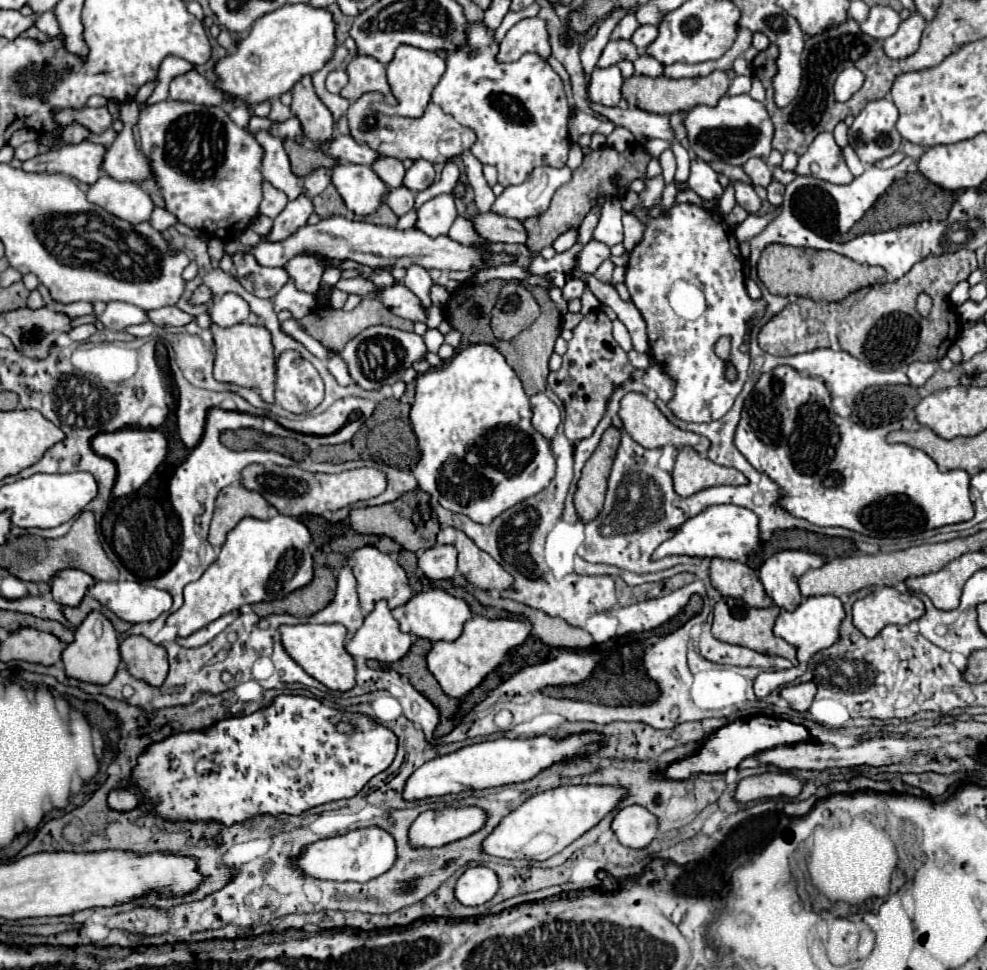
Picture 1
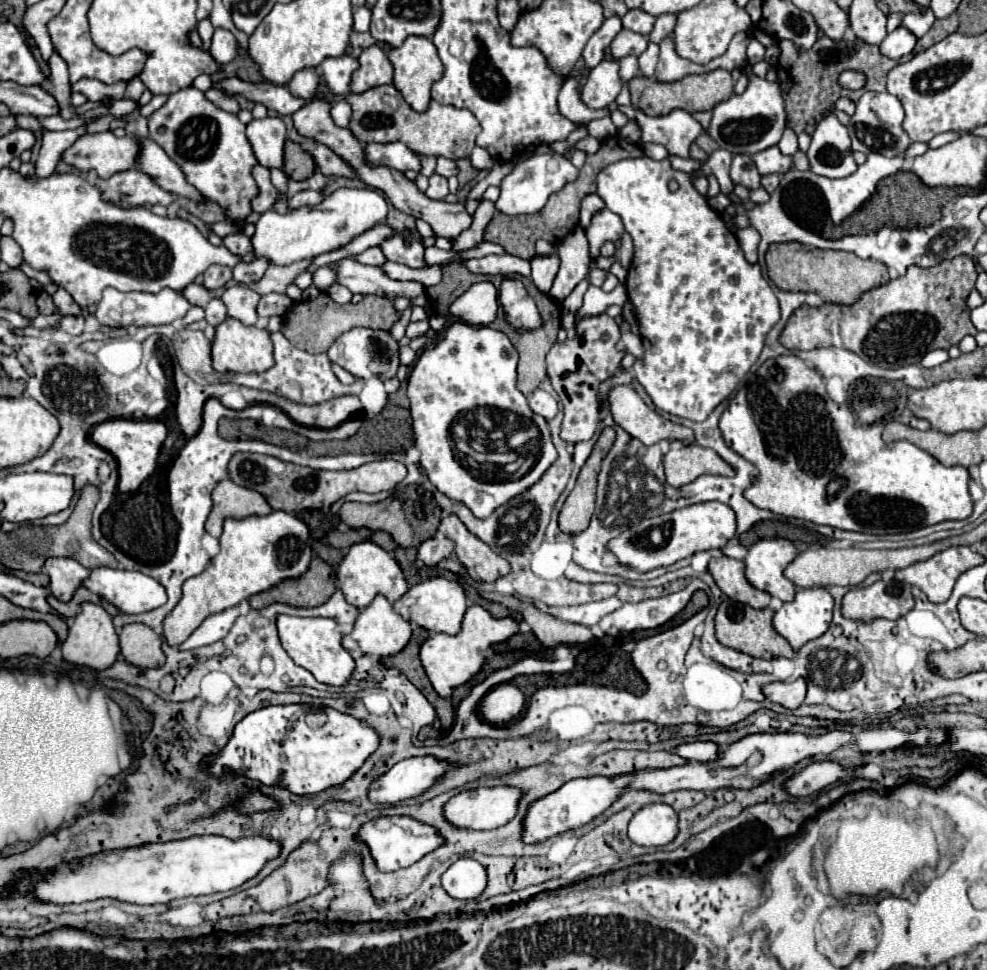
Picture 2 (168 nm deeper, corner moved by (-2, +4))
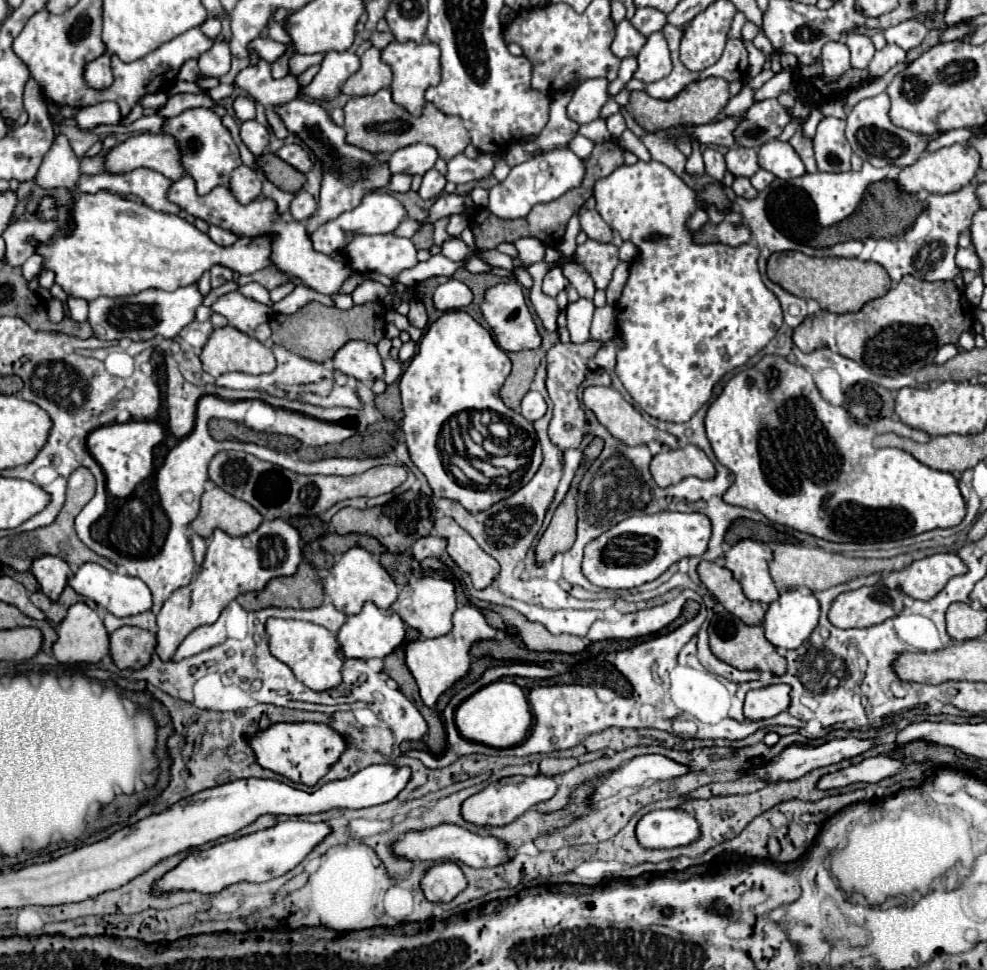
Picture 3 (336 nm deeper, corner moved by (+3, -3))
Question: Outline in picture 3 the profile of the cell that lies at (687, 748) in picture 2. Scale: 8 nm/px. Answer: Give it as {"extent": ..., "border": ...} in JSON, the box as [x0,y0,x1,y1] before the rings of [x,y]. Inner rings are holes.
{"extent":[591,755,689,807],"border":[[[643,755],[635,757],[621,767],[617,767],[595,791],[591,793],[591,807],[617,795],[625,787],[643,787],[661,779],[673,779],[685,775],[689,769],[663,755]]]}

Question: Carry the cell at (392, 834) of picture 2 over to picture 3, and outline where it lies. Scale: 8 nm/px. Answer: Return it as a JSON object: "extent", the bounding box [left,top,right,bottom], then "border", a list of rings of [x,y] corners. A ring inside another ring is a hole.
{"extent":[395,825,513,867],"border":[[[437,825],[433,829],[425,829],[425,831],[411,831],[405,833],[405,837],[401,837],[395,843],[395,853],[399,857],[407,857],[407,859],[421,859],[421,861],[437,861],[437,859],[451,859],[451,861],[461,861],[469,867],[497,867],[503,863],[509,863],[513,853],[511,849],[493,835],[479,835],[479,833],[471,833],[459,825]]]}

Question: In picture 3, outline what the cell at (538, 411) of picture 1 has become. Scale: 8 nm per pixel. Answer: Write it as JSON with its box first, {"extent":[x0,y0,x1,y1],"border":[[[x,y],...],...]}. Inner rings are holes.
{"extent":[519,391,547,421],"border":[[[529,391],[529,393],[523,397],[519,413],[521,413],[525,419],[537,421],[537,419],[541,419],[541,417],[545,415],[545,411],[547,411],[547,405],[545,405],[545,399],[543,399],[543,395],[541,395],[539,391]]]}

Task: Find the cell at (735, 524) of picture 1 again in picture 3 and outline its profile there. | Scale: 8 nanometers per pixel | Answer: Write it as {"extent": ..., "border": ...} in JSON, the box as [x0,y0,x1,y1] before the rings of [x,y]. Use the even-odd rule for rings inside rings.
{"extent":[581,513,711,589],"border":[[[671,513],[635,515],[619,521],[609,531],[601,533],[583,551],[581,573],[585,579],[603,589],[631,589],[657,579],[669,565],[683,557],[703,555],[711,537],[711,521],[701,513]]]}

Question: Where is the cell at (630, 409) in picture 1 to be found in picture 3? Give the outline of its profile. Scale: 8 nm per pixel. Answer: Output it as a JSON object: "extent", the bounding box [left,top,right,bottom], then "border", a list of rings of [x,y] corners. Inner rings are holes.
{"extent":[583,387,677,449],"border":[[[585,387],[583,391],[583,403],[587,409],[591,409],[595,413],[595,417],[599,419],[599,423],[619,441],[627,443],[627,445],[645,445],[649,441],[659,441],[663,445],[669,445],[671,449],[677,447],[677,439],[667,433],[667,431],[661,431],[657,427],[653,427],[651,423],[647,423],[643,419],[643,415],[623,399],[623,395],[619,391],[615,391],[613,387]]]}

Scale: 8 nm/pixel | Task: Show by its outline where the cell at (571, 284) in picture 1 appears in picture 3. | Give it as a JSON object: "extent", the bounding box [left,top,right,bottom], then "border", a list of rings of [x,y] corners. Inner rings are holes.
{"extent":[543,267,567,297],"border":[[[561,267],[551,269],[551,271],[545,275],[545,279],[543,279],[543,293],[549,295],[549,297],[557,297],[557,293],[559,293],[561,289],[565,289],[565,287],[567,287],[567,279],[563,277]]]}

